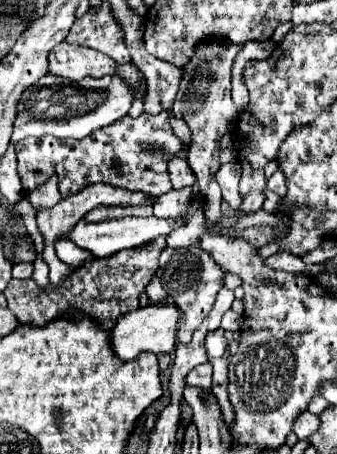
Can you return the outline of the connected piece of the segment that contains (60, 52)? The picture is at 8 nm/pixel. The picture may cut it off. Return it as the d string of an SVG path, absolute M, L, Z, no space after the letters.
M61 42L51 50L49 54L49 72L67 78L67 80L81 80L81 78L103 78L111 74L119 74L121 78L127 78L131 86L135 86L135 94L143 98L143 76L139 76L139 70L135 64L117 64L107 58L107 54L99 54L85 46L73 46L67 42Z

